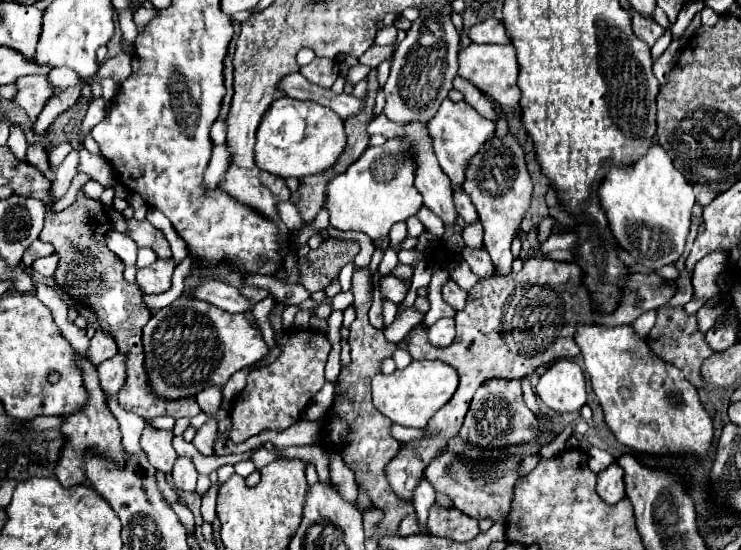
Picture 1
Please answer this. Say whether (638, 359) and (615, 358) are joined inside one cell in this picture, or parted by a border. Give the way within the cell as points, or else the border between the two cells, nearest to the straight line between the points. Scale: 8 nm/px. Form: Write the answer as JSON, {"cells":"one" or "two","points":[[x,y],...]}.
{"cells":"one","points":[[627,362]]}

